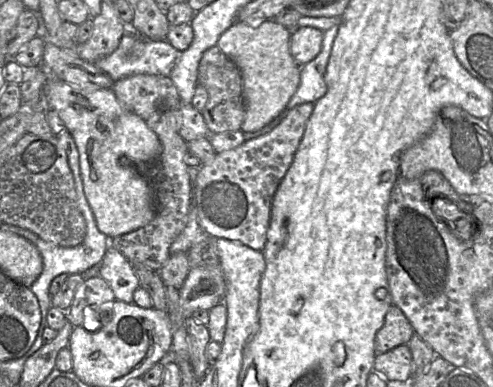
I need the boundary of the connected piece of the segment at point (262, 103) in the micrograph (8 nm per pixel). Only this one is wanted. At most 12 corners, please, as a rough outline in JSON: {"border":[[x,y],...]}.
{"border":[[237,21],[217,46],[239,68],[255,132],[300,83],[291,30]]}

